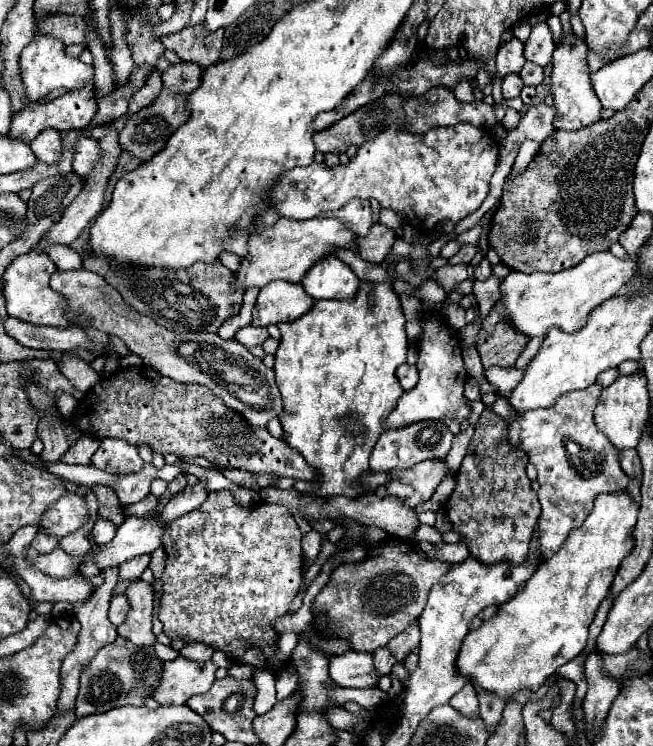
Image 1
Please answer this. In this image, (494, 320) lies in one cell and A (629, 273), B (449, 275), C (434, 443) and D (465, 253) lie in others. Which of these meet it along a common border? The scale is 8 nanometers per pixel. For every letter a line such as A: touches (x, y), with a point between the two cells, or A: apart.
A: touches (510, 321)
B: apart
C: apart
D: apart

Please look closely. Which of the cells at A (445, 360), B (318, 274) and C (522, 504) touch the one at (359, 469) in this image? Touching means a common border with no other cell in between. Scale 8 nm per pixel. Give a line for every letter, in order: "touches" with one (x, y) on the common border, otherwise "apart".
A: touches (391, 411)
B: touches (342, 299)
C: apart

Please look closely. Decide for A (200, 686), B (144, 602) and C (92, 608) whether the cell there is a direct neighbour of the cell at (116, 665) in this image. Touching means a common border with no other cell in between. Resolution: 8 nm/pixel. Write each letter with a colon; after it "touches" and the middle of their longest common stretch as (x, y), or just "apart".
A: touches (159, 679)
B: touches (134, 643)
C: touches (87, 665)

